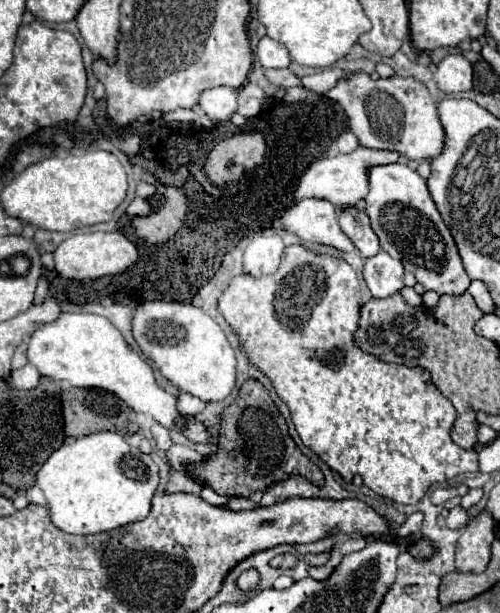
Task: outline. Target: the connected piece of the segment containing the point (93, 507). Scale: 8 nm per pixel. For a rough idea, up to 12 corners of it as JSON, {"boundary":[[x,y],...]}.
{"boundary":[[81,436],[37,472],[51,522],[97,534],[147,518],[149,454]]}

